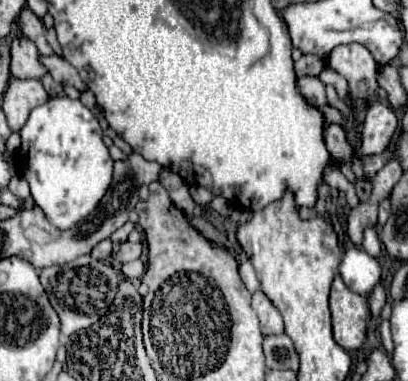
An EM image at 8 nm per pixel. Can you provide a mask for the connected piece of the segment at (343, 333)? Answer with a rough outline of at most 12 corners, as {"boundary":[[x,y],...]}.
{"boundary":[[340,275],[332,283],[330,311],[336,343],[360,349],[370,319],[366,297]]}

